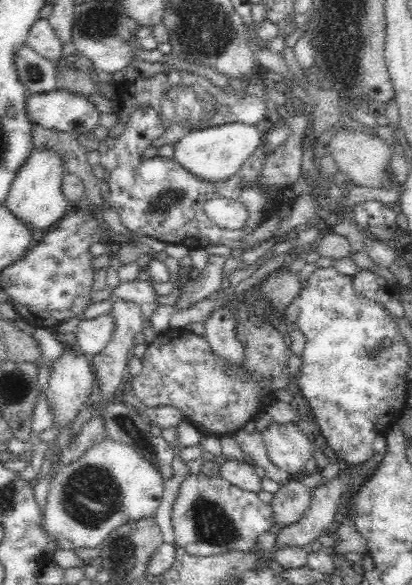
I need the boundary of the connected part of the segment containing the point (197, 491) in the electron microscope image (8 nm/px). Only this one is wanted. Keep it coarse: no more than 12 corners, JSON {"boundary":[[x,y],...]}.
{"boundary":[[188,472],[172,505],[176,547],[258,552],[273,509],[222,476]]}

